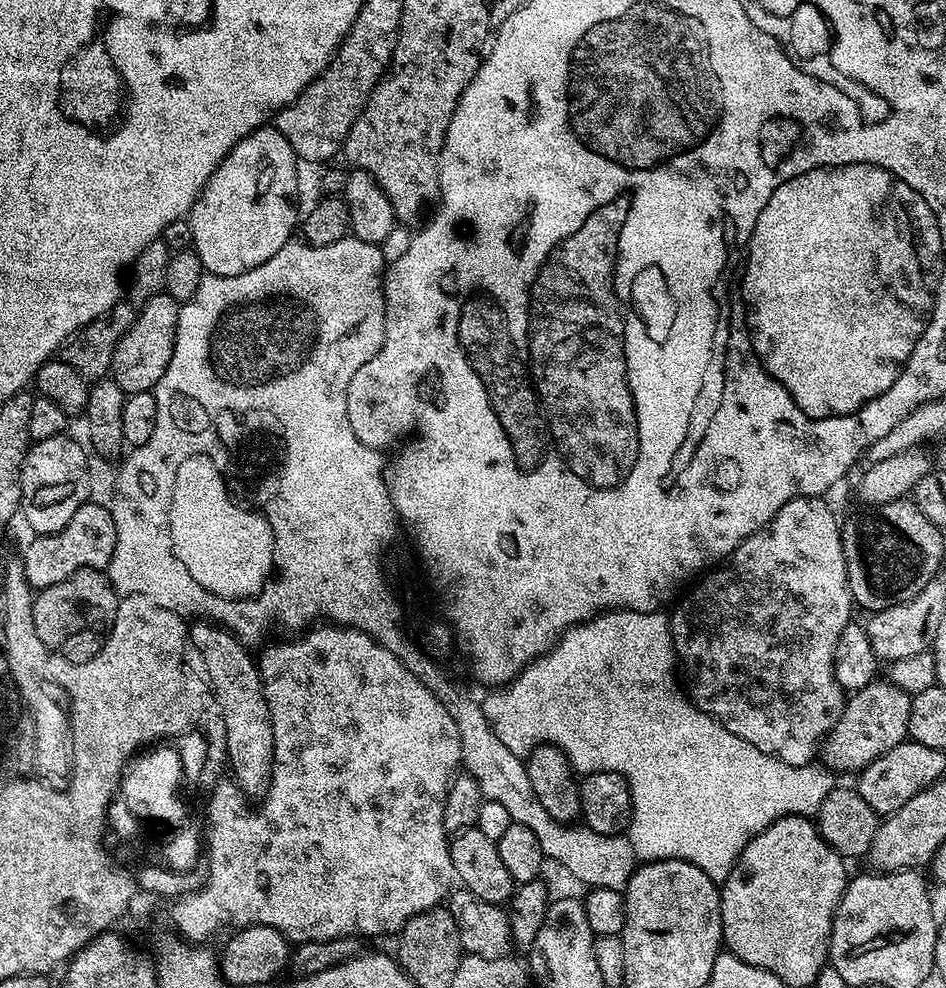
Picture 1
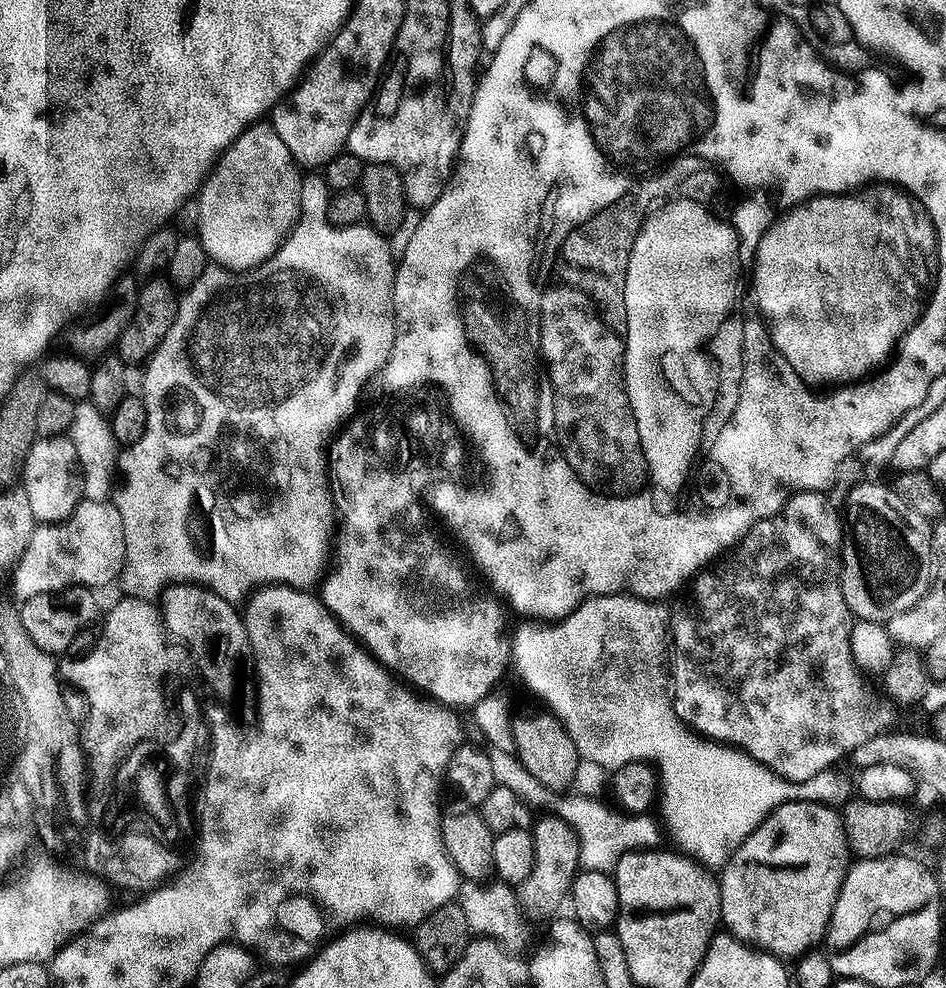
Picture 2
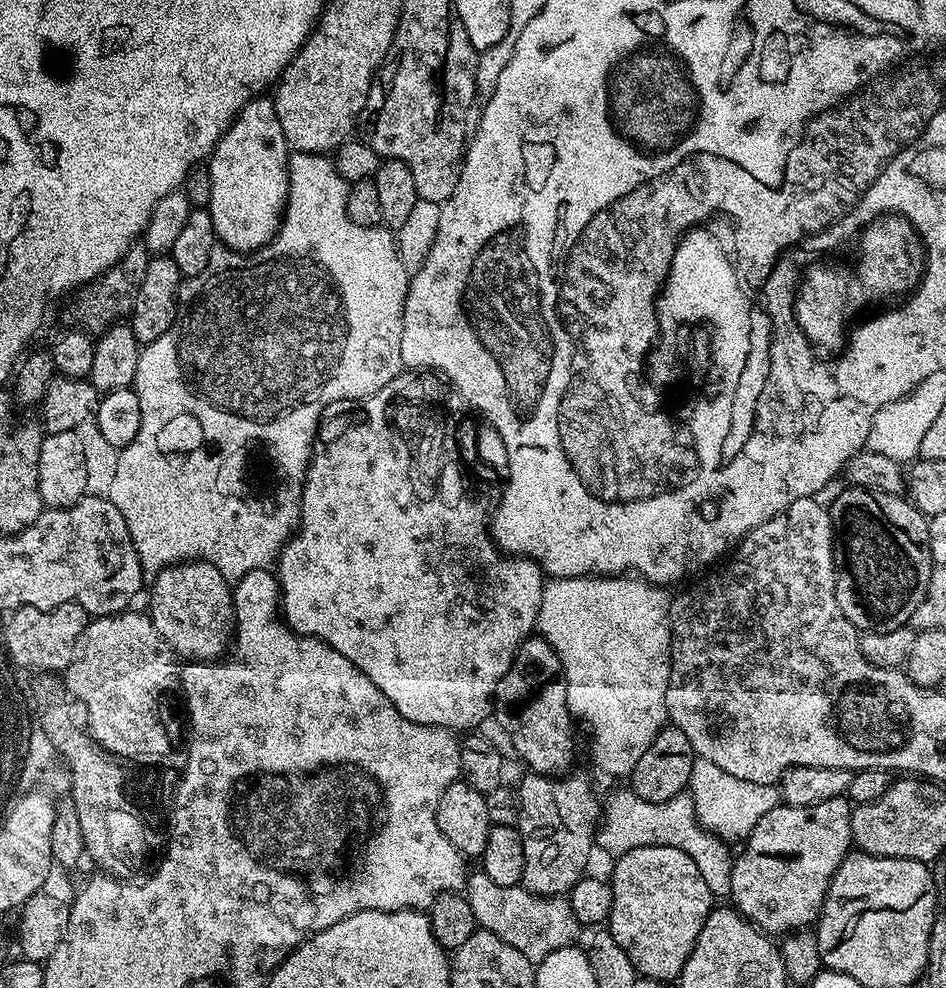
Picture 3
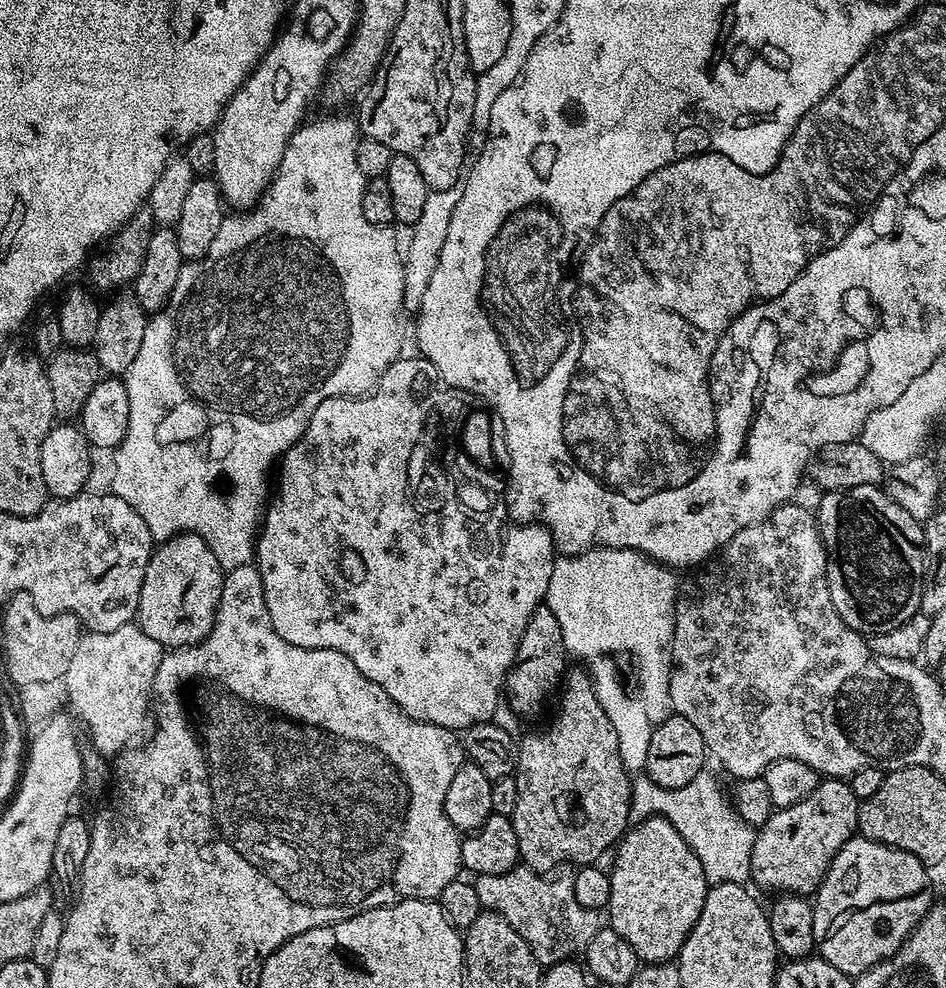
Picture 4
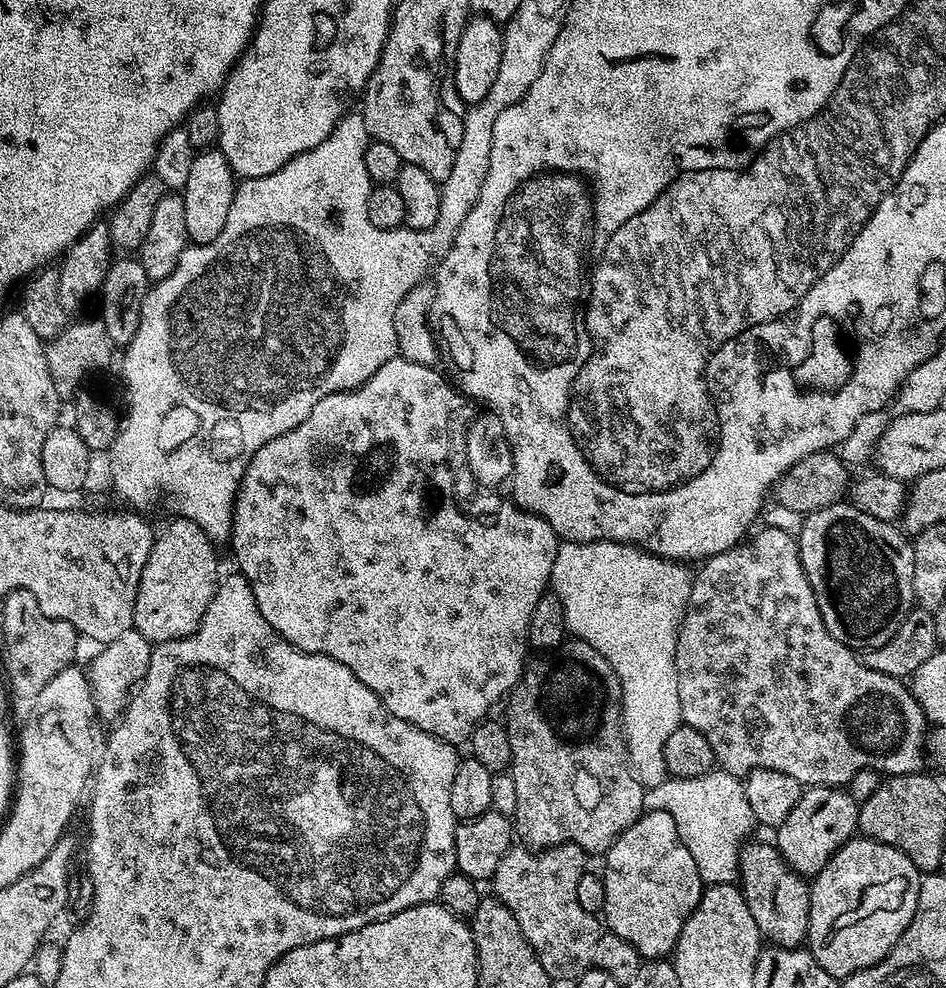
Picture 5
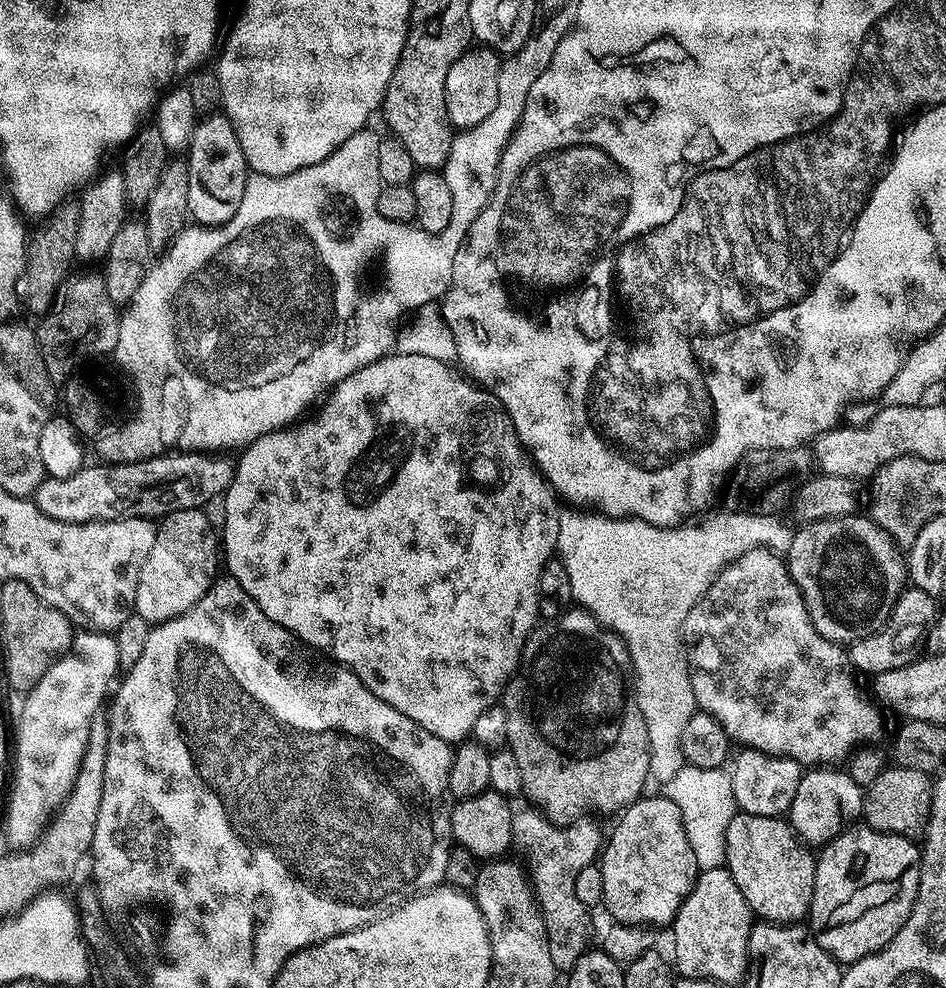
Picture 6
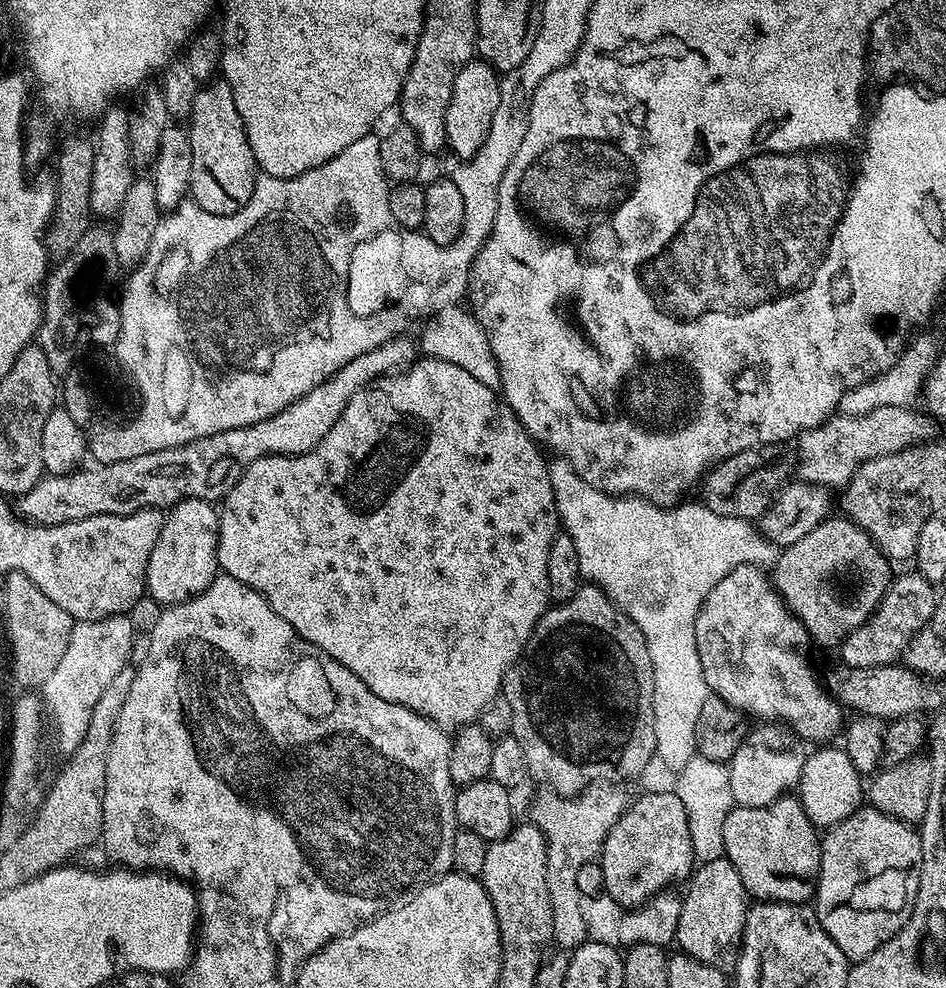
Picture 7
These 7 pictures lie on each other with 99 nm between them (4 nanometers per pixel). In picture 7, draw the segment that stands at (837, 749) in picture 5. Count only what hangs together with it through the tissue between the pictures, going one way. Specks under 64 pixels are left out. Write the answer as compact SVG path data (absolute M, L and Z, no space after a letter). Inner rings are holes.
M755 564L738 566L730 570L730 574L726 574L718 586L714 586L714 590L710 590L706 602L702 602L698 610L694 638L698 642L698 658L702 662L702 674L708 683L709 693L722 698L744 713L745 717L757 716L756 720L760 722L779 722L791 729L800 740L813 740L816 746L831 741L828 739L836 731L836 735L841 731L841 705L833 700L827 687L820 685L819 688L812 677L808 631L804 629L802 621L785 606L769 573L763 567Z

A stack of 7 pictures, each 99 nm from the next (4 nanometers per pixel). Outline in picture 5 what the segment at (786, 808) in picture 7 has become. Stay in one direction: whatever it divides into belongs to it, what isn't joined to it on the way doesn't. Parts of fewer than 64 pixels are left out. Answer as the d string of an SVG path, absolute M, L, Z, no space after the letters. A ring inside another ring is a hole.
M745 843L740 850L738 887L744 893L746 906L750 906L750 914L754 914L754 922L758 922L760 935L769 945L799 948L807 941L810 926L812 889L809 881L784 861L775 843L752 843Z

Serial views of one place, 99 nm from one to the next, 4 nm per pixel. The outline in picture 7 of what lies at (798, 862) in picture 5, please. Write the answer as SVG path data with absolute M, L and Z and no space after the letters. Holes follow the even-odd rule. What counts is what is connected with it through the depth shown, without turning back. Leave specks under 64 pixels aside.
M820 746L812 750L816 752L807 753L798 785L798 799L806 810L806 818L810 818L810 822L820 830L833 828L835 824L850 818L850 814L861 807L866 792L860 772L854 770L854 762L850 762L843 747L828 747L832 746Z

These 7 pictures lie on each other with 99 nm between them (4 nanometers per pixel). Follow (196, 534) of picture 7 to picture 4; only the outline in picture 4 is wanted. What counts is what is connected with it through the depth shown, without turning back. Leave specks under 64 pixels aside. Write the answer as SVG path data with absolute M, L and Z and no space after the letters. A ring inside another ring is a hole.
M185 532L170 537L153 551L146 566L135 623L164 650L202 643L216 621L225 575L225 569L201 536Z

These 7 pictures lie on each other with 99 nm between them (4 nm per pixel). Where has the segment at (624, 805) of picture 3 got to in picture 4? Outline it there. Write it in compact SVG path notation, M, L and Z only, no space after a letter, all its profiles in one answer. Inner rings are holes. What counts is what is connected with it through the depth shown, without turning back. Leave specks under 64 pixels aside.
M709 774L695 776L681 788L659 788L653 780L633 779L630 812L636 818L663 816L680 832L698 858L709 885L747 885L752 875L752 851L756 841L753 825L740 819L730 800Z

